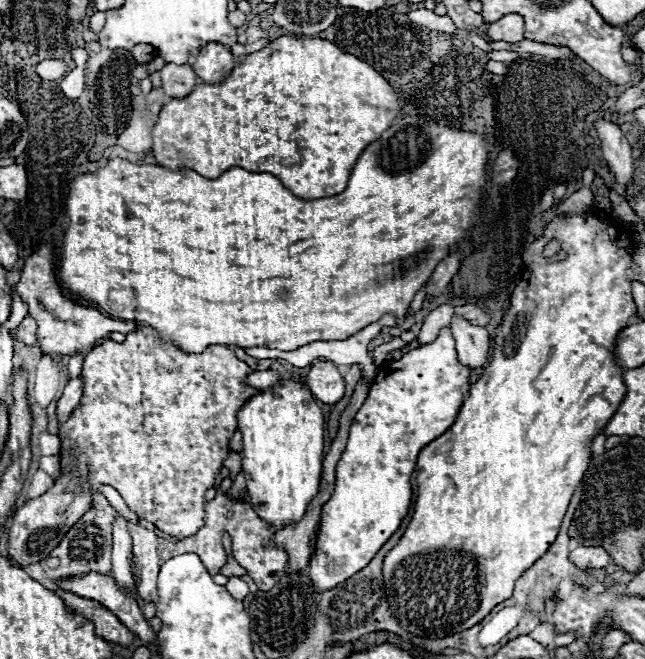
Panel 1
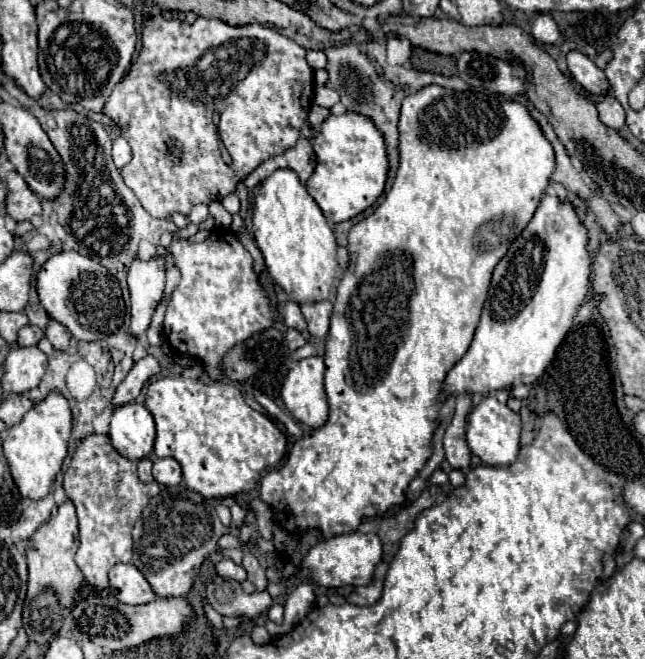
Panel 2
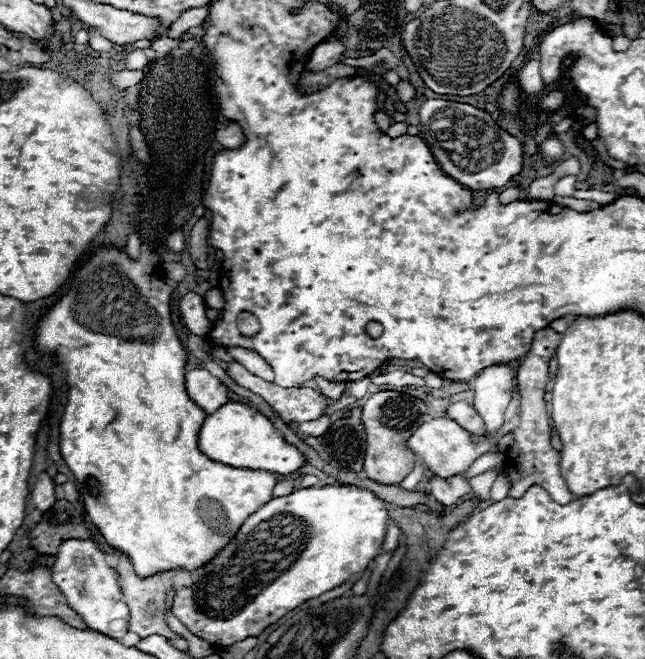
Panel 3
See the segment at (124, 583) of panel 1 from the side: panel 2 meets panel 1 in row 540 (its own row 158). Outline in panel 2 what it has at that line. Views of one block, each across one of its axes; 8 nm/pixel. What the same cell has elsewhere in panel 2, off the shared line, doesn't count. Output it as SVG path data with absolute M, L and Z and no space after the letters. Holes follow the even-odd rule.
M116 138L114 140L114 148L112 148L112 158L114 158L114 164L118 168L126 166L130 160L132 160L132 152L130 152L130 146L124 138Z

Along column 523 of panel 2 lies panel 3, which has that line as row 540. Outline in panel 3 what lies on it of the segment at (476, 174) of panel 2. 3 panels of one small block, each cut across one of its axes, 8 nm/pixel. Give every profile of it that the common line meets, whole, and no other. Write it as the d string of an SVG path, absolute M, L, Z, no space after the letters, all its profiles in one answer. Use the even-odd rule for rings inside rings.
M142 244L138 260L130 260L126 256L126 252L120 252L116 248L100 248L90 260L86 260L78 268L76 274L82 274L82 276L74 278L68 292L52 306L52 310L38 322L38 328L36 328L38 352L42 352L46 356L58 356L58 360L62 360L62 366L66 370L66 384L70 388L68 406L66 406L62 422L60 422L60 454L78 480L78 490L80 490L88 518L100 530L106 544L110 544L112 548L120 550L122 554L126 554L130 558L132 568L140 578L150 578L158 572L168 572L168 570L192 572L192 570L208 564L210 560L214 560L222 552L222 548L234 538L234 534L244 524L244 520L250 514L254 514L260 506L264 506L266 502L272 500L272 488L278 478L274 472L266 472L266 470L242 470L242 468L224 466L220 462L210 460L206 454L202 454L198 450L198 434L200 434L200 428L208 414L202 408L198 408L198 404L194 404L190 400L190 396L186 394L186 386L184 386L186 352L184 352L184 348L174 332L172 320L170 320L172 288L168 284L164 284L162 278L154 270L158 260L160 260L160 256L156 252L152 252L146 244Z

